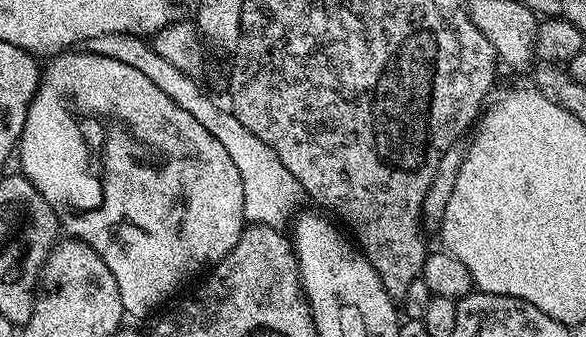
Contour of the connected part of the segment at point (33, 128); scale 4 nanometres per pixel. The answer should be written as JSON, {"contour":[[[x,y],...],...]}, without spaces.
{"contour":[[[67,50],[58,53],[57,56],[49,57],[45,61],[40,72],[38,89],[28,106],[28,114],[24,122],[22,137],[16,145],[16,161],[20,167],[21,175],[31,180],[40,190],[40,194],[51,204],[60,217],[60,224],[66,228],[71,237],[82,240],[100,258],[104,258],[104,266],[112,270],[112,278],[116,278],[116,286],[120,290],[120,302],[122,311],[127,317],[146,316],[153,308],[161,309],[166,299],[185,282],[189,276],[194,276],[198,271],[209,269],[215,264],[219,264],[226,255],[240,242],[240,234],[247,223],[244,214],[244,186],[240,182],[240,170],[236,170],[236,165],[232,158],[228,158],[228,153],[224,151],[224,146],[188,114],[188,110],[180,110],[156,82],[151,82],[147,76],[140,74],[140,70],[135,70],[133,66],[128,66],[125,62],[116,62],[116,58],[104,58],[104,54],[92,54],[85,50]]]}

